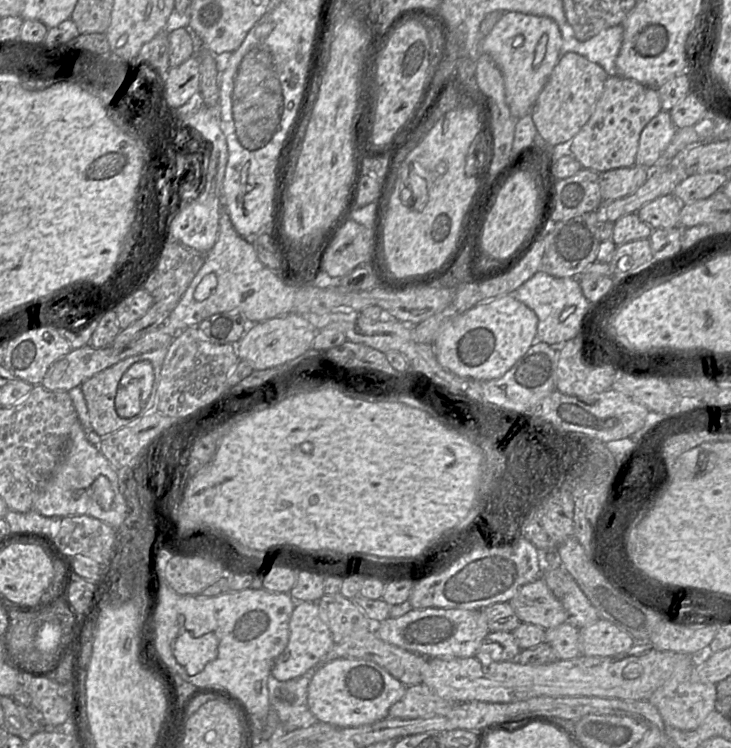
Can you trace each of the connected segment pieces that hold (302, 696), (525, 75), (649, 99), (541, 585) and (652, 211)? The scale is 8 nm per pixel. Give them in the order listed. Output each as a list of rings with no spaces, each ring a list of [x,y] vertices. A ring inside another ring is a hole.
[[[311,672],[293,679],[274,682],[269,675],[269,702],[275,710],[280,721],[280,731],[290,732],[298,728],[309,727],[318,722],[308,707],[308,685],[311,680]],[[276,689],[287,689],[293,692],[293,702],[286,702],[276,697]]]
[[[507,11],[490,33],[479,41],[479,55],[489,55],[500,69],[511,114],[520,119],[531,113],[533,105],[560,59],[562,35],[551,18]]]
[[[608,76],[589,120],[565,148],[582,166],[597,173],[635,165],[642,130],[660,111],[658,89],[622,76]]]
[[[543,578],[522,585],[509,604],[522,623],[538,625],[543,629],[557,627],[567,619],[567,611]]]
[[[668,194],[642,206],[637,215],[652,229],[672,228],[680,226],[681,208],[682,203],[673,194]]]

